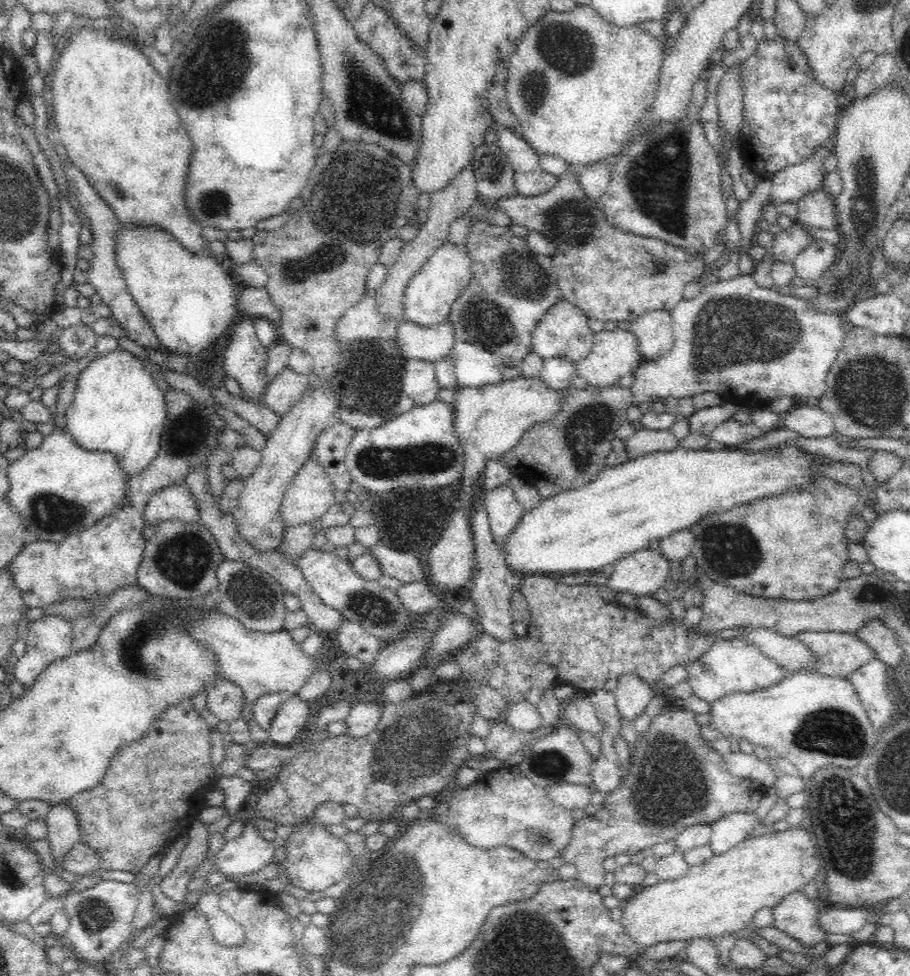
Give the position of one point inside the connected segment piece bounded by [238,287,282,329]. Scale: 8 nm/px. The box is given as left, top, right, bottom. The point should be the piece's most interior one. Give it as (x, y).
(255, 302)

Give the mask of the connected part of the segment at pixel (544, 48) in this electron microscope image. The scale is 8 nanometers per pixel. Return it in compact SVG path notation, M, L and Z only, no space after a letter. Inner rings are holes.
M580 6L565 12L559 13L550 11L545 14L536 24L531 24L522 32L520 42L516 44L514 52L510 54L507 67L508 79L504 82L508 106L511 108L512 114L518 120L521 135L526 142L539 154L551 154L558 158L562 158L566 164L578 168L585 167L600 161L608 161L619 154L626 146L628 138L632 138L632 132L636 128L636 124L640 118L644 116L644 112L648 110L648 106L654 100L654 92L656 92L656 82L658 82L659 73L661 72L662 60L664 60L665 49L660 43L645 31L643 24L632 25L620 28L610 24L603 19L591 6ZM564 90L574 90L574 96L566 96Z

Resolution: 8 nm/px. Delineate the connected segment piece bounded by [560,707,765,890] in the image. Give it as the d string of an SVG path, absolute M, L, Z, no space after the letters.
M665 708L653 717L648 730L639 735L631 751L626 774L620 785L606 794L606 801L594 816L586 816L575 822L566 848L560 852L565 864L577 869L577 882L592 890L603 884L603 861L618 854L650 852L655 844L668 842L682 834L686 828L698 824L712 825L734 812L756 811L765 790L752 780L734 777L728 769L721 752L716 751L702 738L702 726L696 721L696 713L685 708Z

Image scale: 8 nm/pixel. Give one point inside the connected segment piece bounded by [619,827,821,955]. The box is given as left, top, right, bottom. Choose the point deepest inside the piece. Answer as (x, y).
(719, 897)

